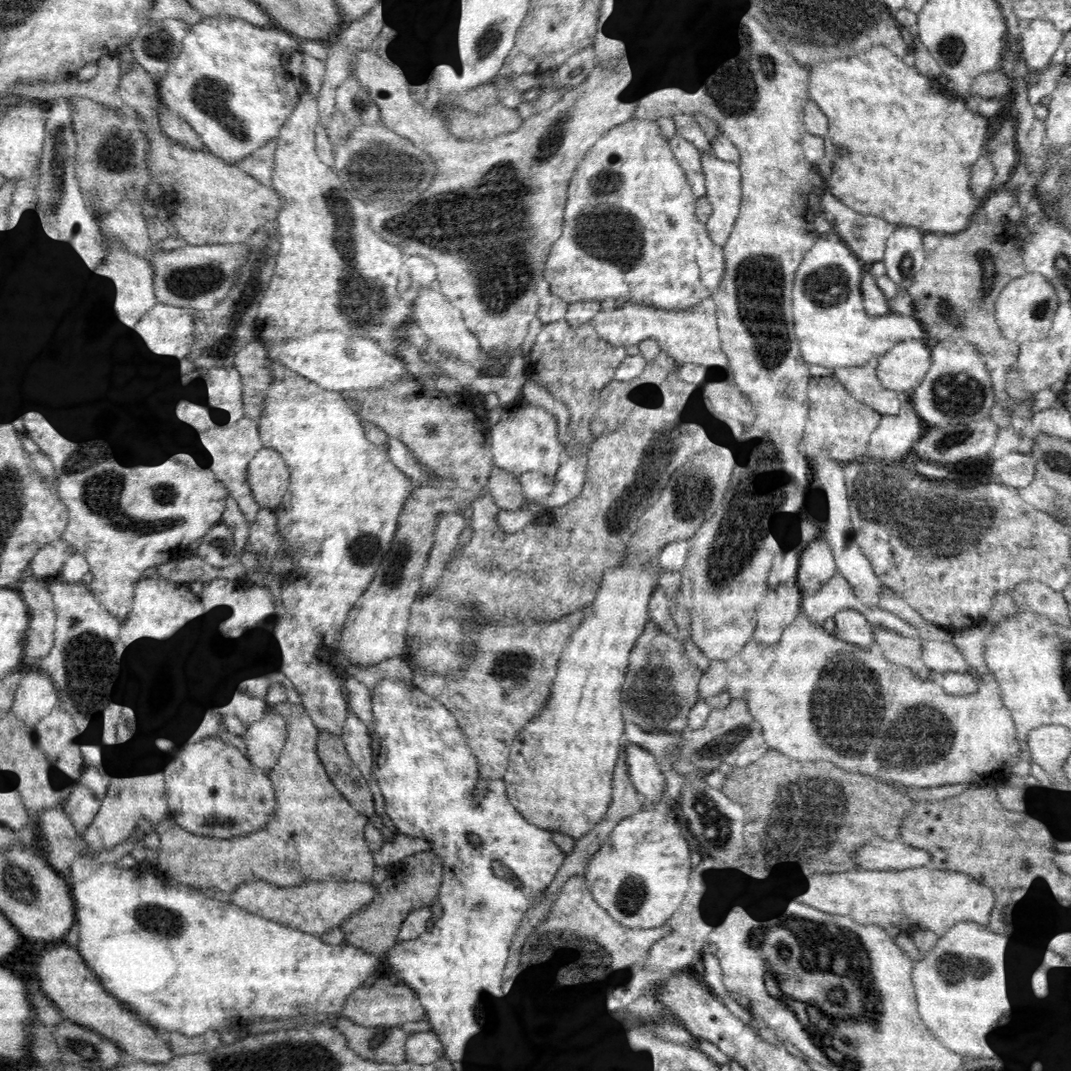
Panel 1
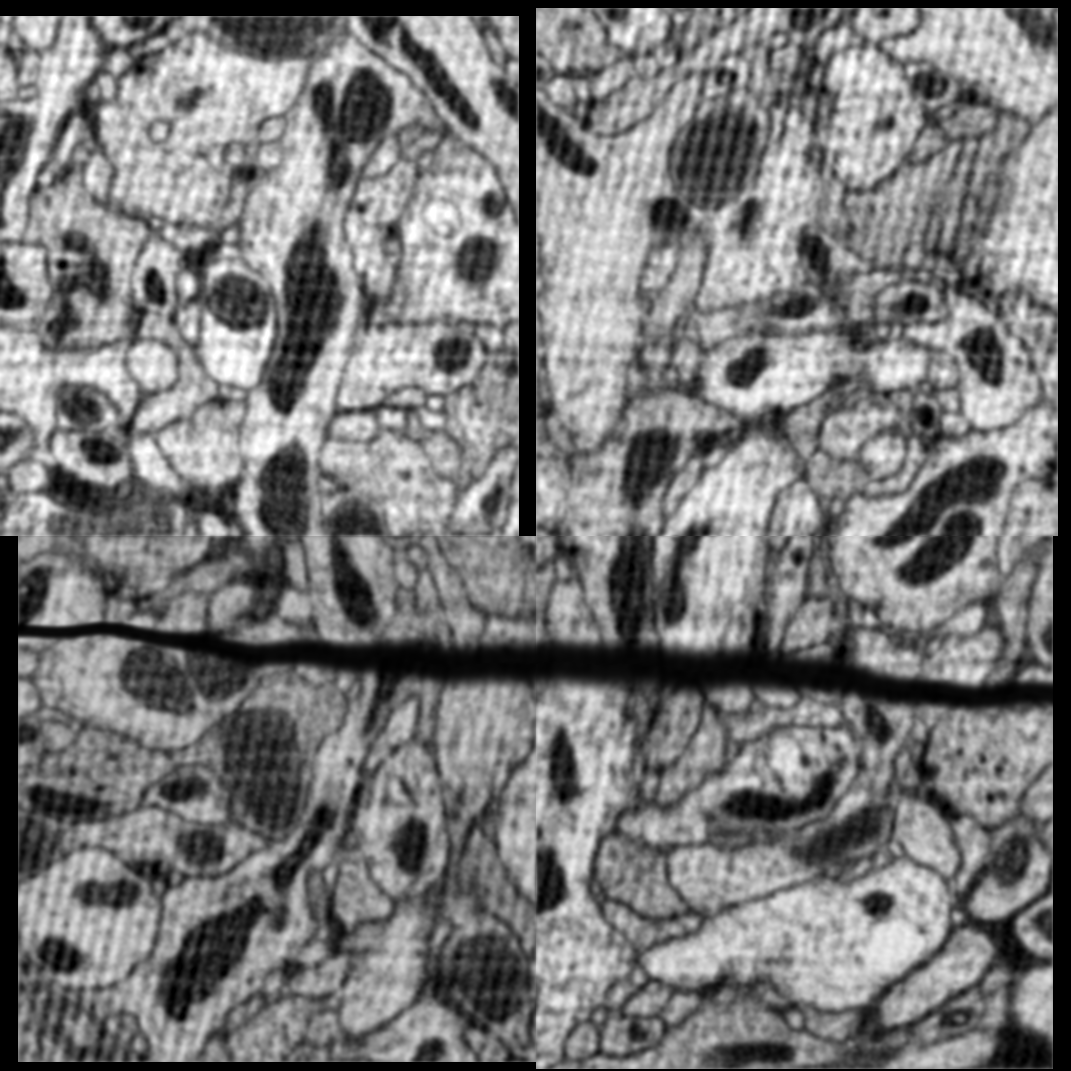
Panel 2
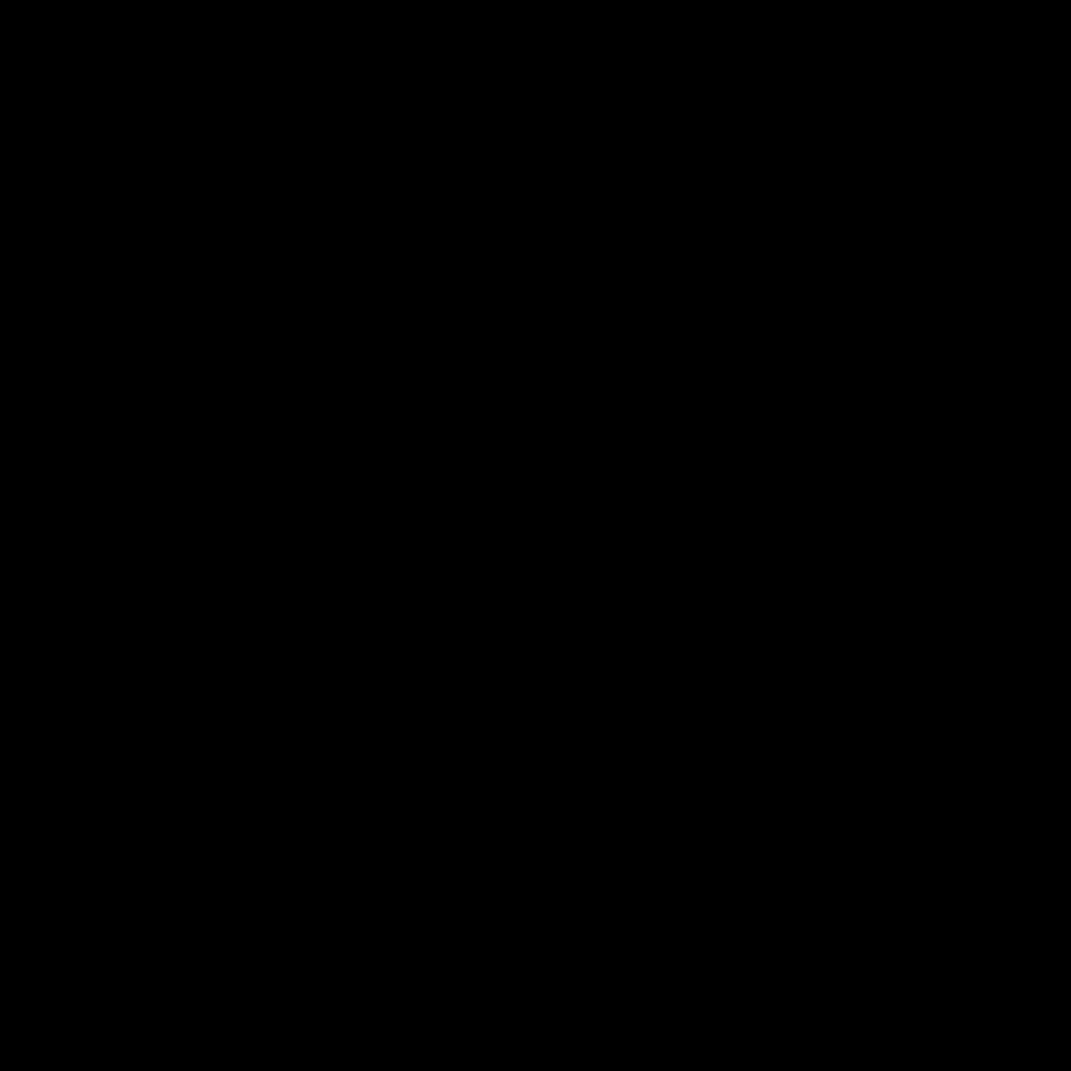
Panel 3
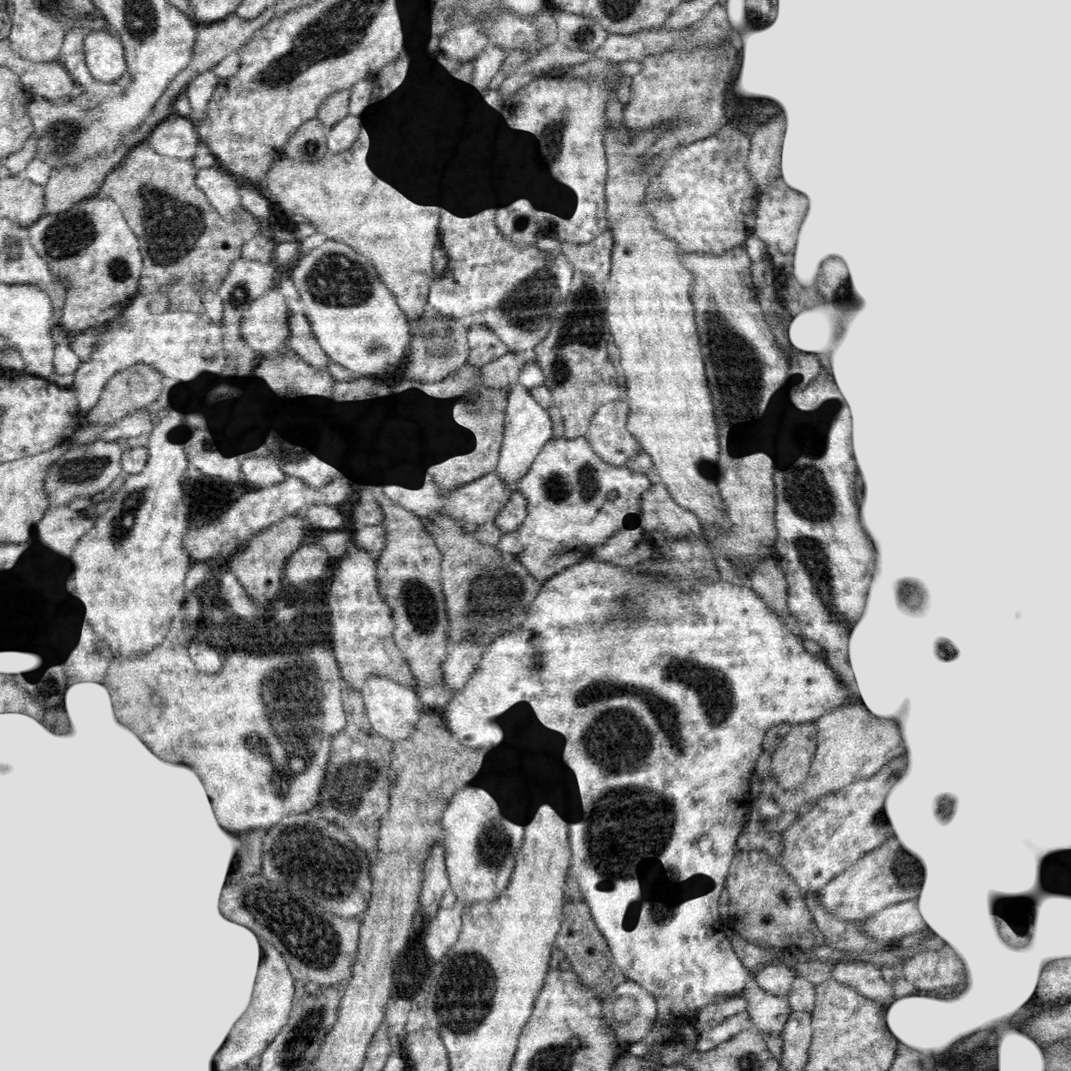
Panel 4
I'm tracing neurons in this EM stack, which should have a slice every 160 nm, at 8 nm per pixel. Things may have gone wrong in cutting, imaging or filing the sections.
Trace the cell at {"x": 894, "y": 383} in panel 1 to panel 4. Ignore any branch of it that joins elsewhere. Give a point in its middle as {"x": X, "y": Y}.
{"x": 266, "y": 323}

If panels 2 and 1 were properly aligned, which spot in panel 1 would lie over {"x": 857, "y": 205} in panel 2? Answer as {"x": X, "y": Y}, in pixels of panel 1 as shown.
{"x": 231, "y": 184}

